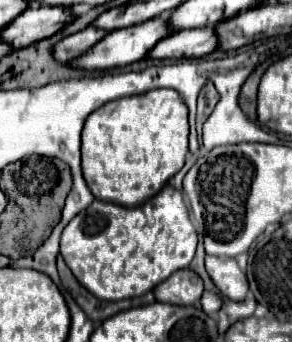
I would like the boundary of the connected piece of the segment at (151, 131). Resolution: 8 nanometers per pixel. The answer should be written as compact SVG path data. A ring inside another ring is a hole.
M150 90L94 110L82 130L82 174L98 200L126 208L156 196L184 166L188 152L188 108L174 90Z

